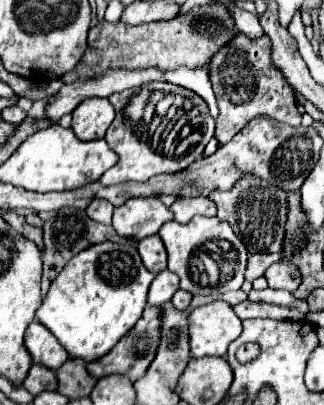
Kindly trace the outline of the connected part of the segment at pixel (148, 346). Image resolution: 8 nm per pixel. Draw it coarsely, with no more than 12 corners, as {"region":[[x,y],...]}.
{"region":[[159,310],[139,322],[105,356],[89,364],[95,378],[139,380],[159,348]]}

